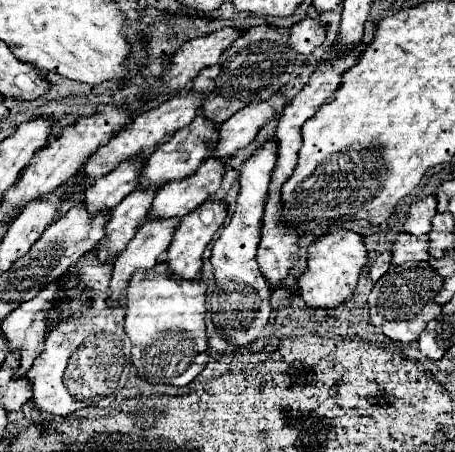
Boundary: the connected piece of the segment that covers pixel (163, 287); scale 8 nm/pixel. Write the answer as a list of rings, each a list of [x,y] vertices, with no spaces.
[[[163,262],[155,268],[147,270],[147,274],[135,274],[127,288],[125,302],[125,332],[133,342],[131,360],[139,372],[143,382],[151,384],[171,384],[171,386],[187,386],[207,364],[207,336],[205,336],[205,300],[203,300],[203,282],[185,282],[173,278]]]

